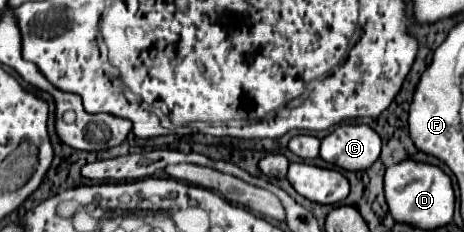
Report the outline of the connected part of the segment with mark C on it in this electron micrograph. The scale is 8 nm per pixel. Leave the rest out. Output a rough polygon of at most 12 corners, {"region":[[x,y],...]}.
{"region":[[339,125],[319,157],[345,171],[369,169],[381,153],[367,125]]}

